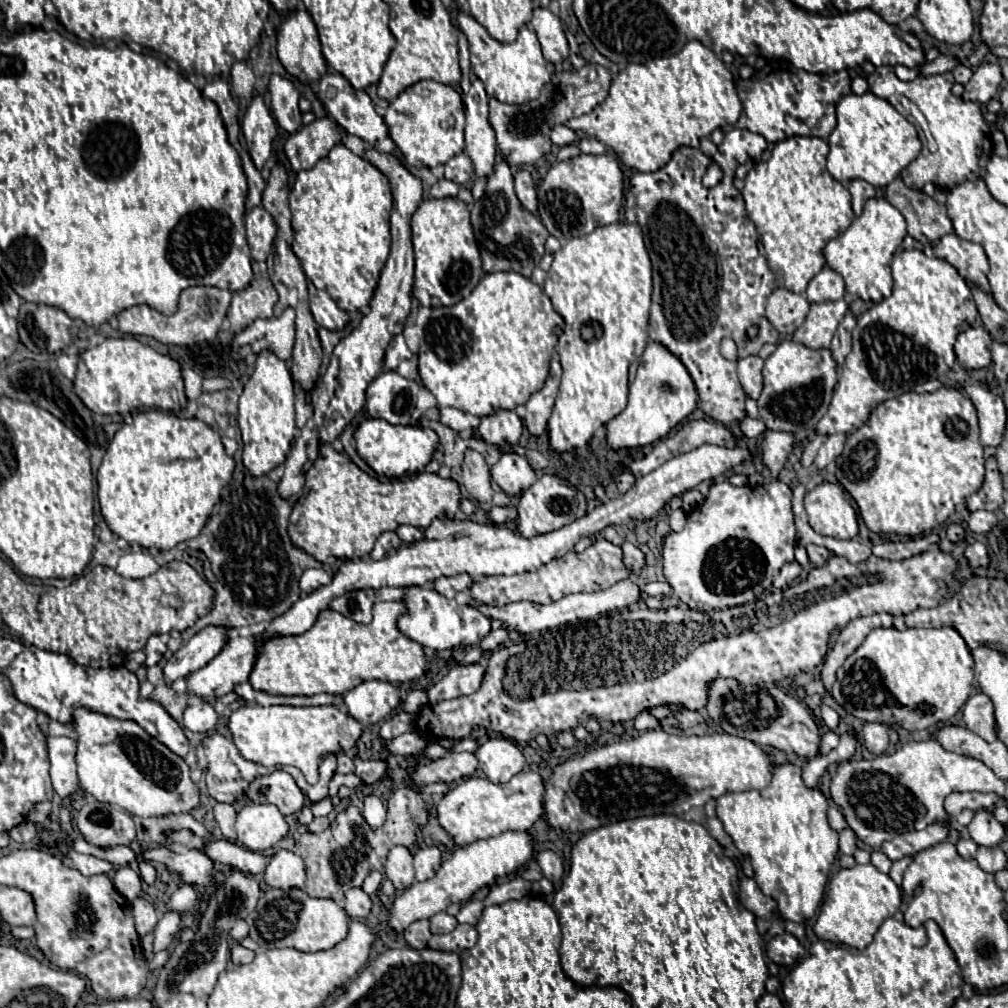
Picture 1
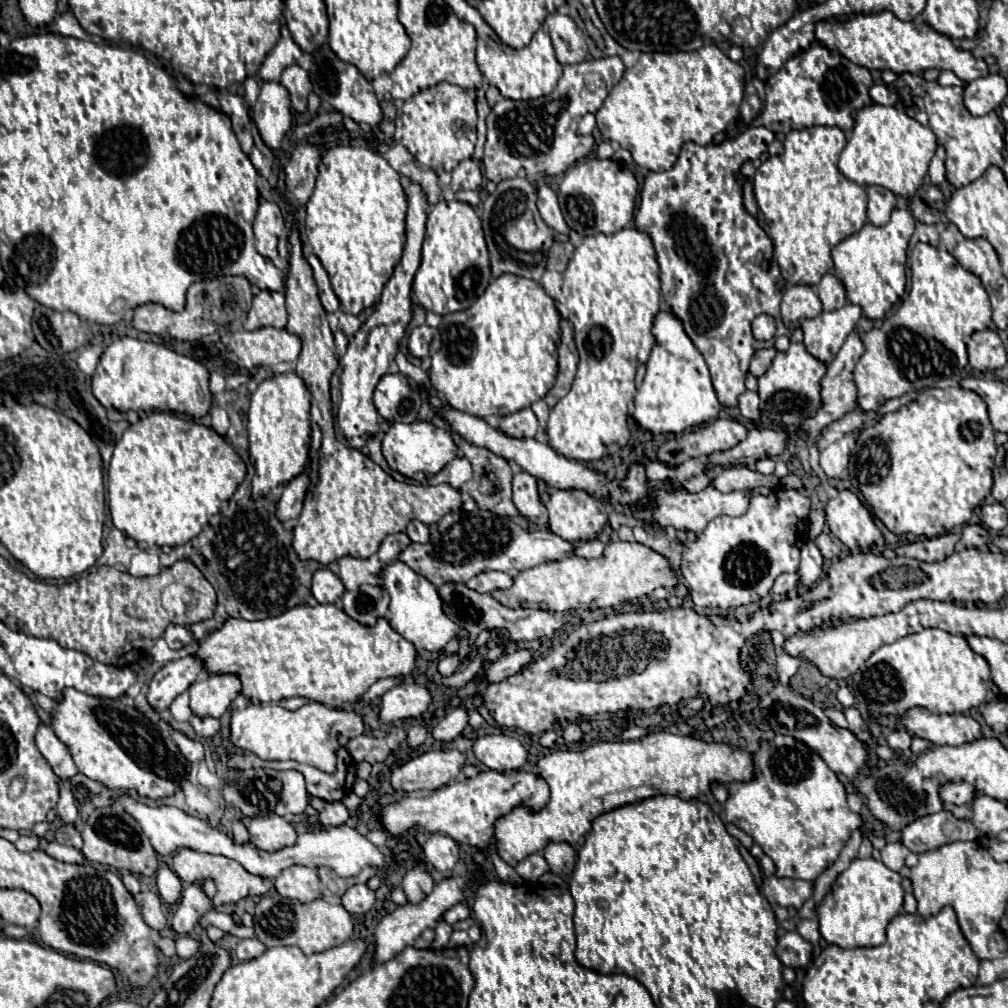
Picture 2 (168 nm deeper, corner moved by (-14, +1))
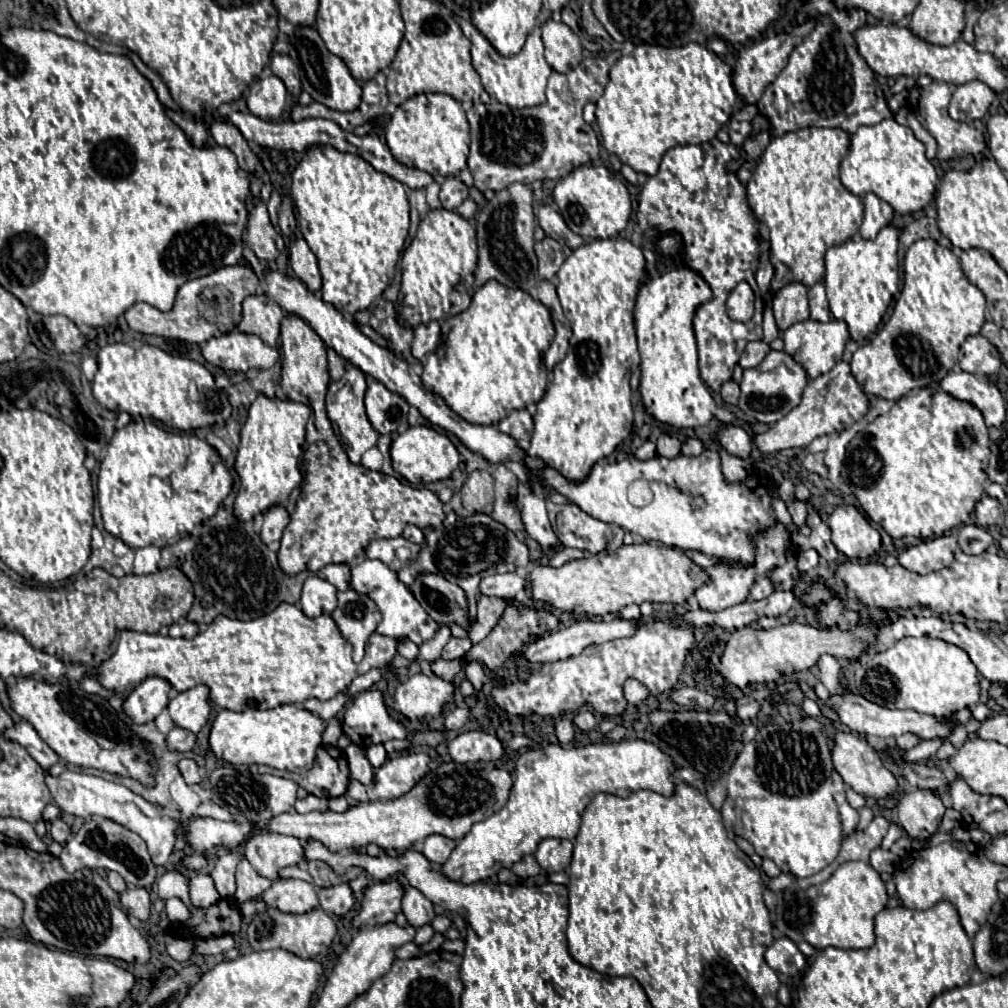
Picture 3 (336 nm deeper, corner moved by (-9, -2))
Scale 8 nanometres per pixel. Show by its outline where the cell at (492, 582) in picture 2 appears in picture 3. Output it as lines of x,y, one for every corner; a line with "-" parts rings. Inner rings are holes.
503,573
503,575
491,575
481,581
479,585
483,595
489,597
501,597
501,599
513,599
521,595
527,589
527,581
519,577
517,573

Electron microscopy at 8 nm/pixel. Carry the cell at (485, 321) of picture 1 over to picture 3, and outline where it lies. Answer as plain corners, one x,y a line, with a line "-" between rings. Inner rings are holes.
487,281
483,287
479,287
479,289
475,291
475,295
473,295
473,299
471,299
471,305
469,305
463,313
453,315
451,319
445,319
445,321
441,323
441,343
439,343
439,347
437,347
433,353
427,355
427,363
423,365
421,381
423,381
423,385
425,385
429,391
441,395
441,397
445,399
445,403
447,403
459,417
463,417
465,421
469,421
469,423
473,423
473,425
495,425
495,423
499,423
501,419
505,419
511,411
515,411
515,409
525,409
529,403
537,403
537,401
543,397
543,393
545,393
545,389
547,389
547,381
549,381
547,369
545,369
545,365
543,365
543,353
547,351
553,335
555,335
555,329
551,327
551,315
549,315
547,307
543,307
543,303
539,303
539,301
533,299
533,297
529,297
525,291
509,289
509,287
503,287
503,285
495,283
495,281

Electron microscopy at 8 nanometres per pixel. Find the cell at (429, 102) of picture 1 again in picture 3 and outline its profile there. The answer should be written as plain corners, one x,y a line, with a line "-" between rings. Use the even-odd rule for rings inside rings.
417,95
399,105
385,125
385,139
391,149
391,155
401,165
427,171
433,177
457,177
467,167
469,123
463,107
449,95

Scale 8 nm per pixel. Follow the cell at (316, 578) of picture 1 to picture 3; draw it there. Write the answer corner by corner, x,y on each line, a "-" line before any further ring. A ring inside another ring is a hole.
317,575
307,577
301,591
301,611
307,617
319,617
329,615
335,607
337,607
337,589

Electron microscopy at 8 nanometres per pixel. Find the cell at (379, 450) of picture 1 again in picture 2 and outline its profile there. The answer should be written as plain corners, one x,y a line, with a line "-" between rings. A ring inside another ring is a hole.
424,420
412,424
390,424
390,430
382,440
382,454
388,466
402,476
418,482
422,482
422,474
438,474
450,460
456,458
456,450
458,448
452,436
444,428
438,428

